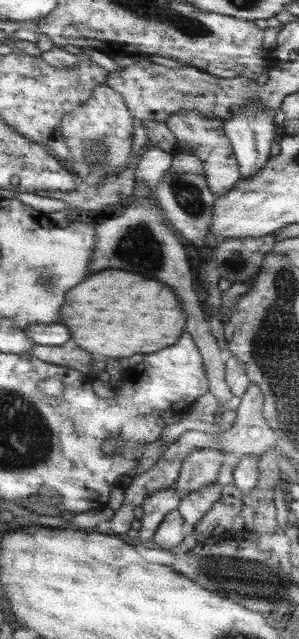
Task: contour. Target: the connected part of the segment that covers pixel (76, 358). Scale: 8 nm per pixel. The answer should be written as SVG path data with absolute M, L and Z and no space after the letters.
M75 342L63 344L63 346L46 346L36 345L35 349L31 349L31 354L35 358L42 359L43 362L52 363L59 366L69 366L75 370L82 371L91 377L93 370L93 356L83 352L81 346L77 346Z

